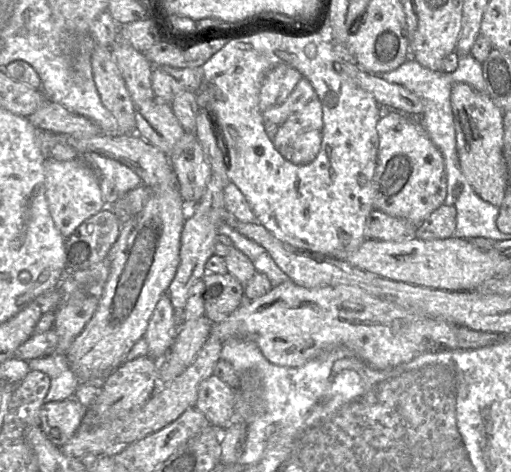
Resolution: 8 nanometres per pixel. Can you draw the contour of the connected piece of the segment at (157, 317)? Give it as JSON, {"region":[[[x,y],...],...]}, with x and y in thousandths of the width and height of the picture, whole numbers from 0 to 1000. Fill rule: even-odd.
{"region":[[[323,621],[309,638],[282,710],[290,754],[315,765],[333,744],[344,710],[341,653],[331,623]]]}

